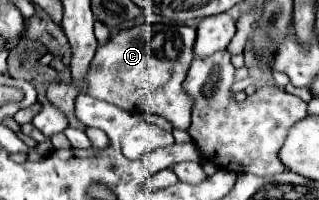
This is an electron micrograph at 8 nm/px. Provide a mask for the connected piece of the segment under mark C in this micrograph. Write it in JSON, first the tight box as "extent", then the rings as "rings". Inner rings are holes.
{"extent":[47,23,195,129],"rings":[[[143,23],[143,25],[135,25],[131,29],[123,29],[117,35],[109,37],[109,41],[105,45],[99,45],[95,51],[95,57],[87,69],[85,75],[85,87],[81,89],[75,81],[63,83],[63,81],[55,81],[51,83],[51,87],[47,89],[47,99],[57,105],[69,119],[69,127],[77,127],[77,129],[85,129],[79,119],[75,117],[75,99],[81,93],[89,93],[95,99],[105,99],[107,103],[113,103],[129,113],[141,111],[141,113],[157,113],[161,117],[165,117],[175,129],[189,129],[191,123],[191,97],[183,91],[183,81],[185,75],[189,71],[189,63],[193,59],[193,43],[195,43],[195,29],[189,25],[161,25],[161,23]]]}

